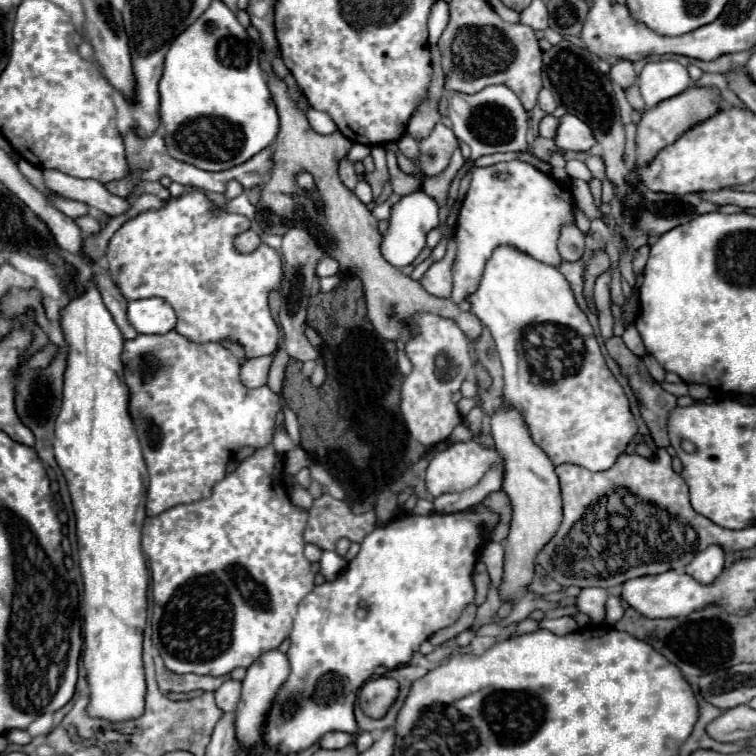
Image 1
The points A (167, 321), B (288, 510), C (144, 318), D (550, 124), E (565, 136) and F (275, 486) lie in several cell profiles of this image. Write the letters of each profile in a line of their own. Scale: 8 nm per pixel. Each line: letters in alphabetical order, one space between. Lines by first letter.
A C
B F
D
E

